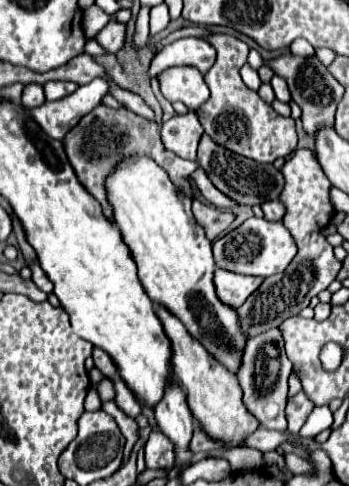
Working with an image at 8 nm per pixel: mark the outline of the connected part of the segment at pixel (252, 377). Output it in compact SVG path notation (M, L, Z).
M277 328L255 336L249 340L243 350L241 366L237 370L237 380L243 388L243 404L245 408L261 422L261 426L269 430L287 430L285 420L285 404L287 404L287 380L291 372L291 362L283 352L283 338Z

